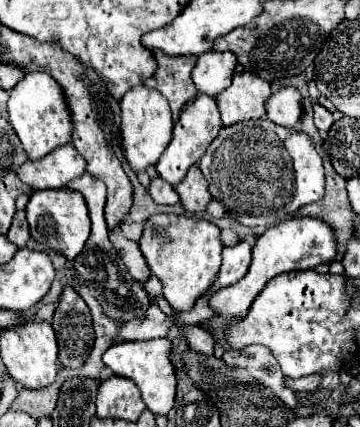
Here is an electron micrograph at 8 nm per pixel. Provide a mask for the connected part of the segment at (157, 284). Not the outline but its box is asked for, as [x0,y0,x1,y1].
[144,273,162,298]

